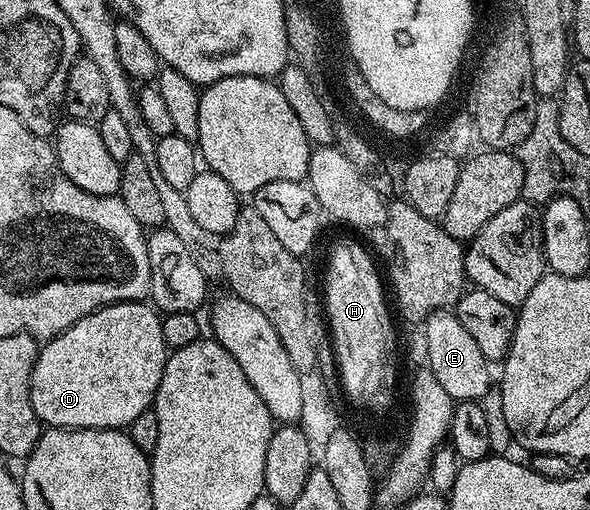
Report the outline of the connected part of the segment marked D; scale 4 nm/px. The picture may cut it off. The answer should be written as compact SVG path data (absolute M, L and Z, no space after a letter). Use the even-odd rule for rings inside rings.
M125 300L122 304L104 304L41 345L30 379L32 406L43 425L51 428L125 429L153 405L167 355L162 316L149 303Z

